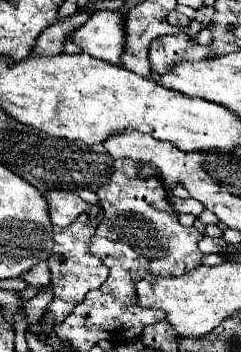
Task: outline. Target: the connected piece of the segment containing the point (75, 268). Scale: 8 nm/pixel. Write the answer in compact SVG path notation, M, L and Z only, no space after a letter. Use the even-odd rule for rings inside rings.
M103 211L97 213L95 219L89 219L89 215L79 215L71 225L67 227L55 227L53 229L53 249L51 257L47 259L49 271L51 271L51 289L53 289L53 301L47 307L47 313L43 315L43 321L49 324L59 324L73 311L77 303L81 303L87 295L87 291L101 287L101 283L107 279L107 267L89 251L91 237L95 233L95 227L101 221Z

